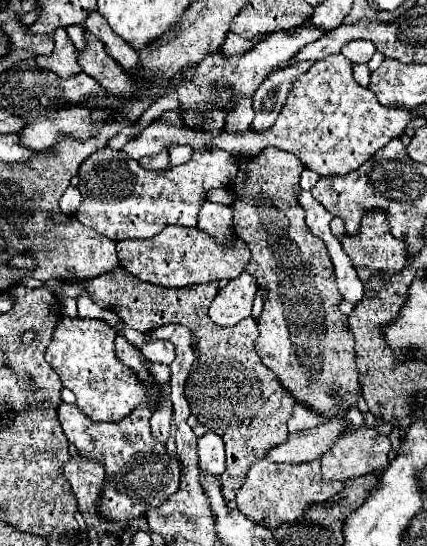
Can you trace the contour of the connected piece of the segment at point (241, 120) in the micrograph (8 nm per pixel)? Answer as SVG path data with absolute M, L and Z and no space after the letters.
M241 96L239 98L239 108L235 108L235 112L231 112L231 116L225 118L223 130L229 132L229 134L239 134L239 132L249 130L249 124L255 116L251 104L253 104L251 100L243 100L243 96Z

